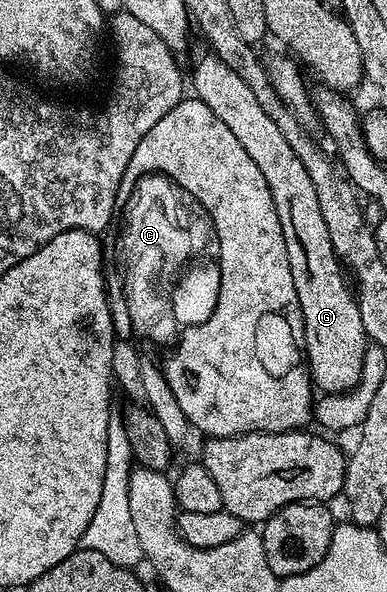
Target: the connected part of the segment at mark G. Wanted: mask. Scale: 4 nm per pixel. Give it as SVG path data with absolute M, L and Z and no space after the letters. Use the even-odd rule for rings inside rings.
M208 55L199 61L194 71L194 89L195 96L208 105L210 110L216 113L216 117L220 117L224 125L228 125L228 129L232 129L236 141L240 141L240 145L248 149L248 157L256 161L256 169L260 169L260 173L264 173L264 181L268 181L268 189L272 193L272 205L276 205L276 217L280 217L280 230L284 233L284 245L288 249L288 265L292 269L296 297L300 297L306 338L304 354L313 386L319 392L328 395L353 390L360 381L361 367L364 365L364 355L368 346L366 330L364 321L360 321L360 309L355 292L344 274L340 257L332 249L332 237L328 233L328 225L324 225L323 215L320 214L320 200L316 198L316 185L312 185L308 169L304 169L304 164L300 162L300 157L296 157L292 145L284 141L284 133L280 133L276 121L272 121L268 113L264 113L263 106L256 100L252 89L217 56Z

